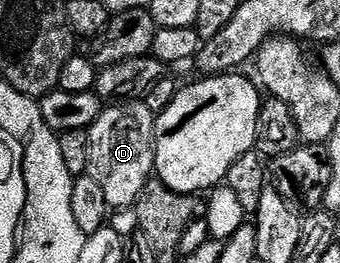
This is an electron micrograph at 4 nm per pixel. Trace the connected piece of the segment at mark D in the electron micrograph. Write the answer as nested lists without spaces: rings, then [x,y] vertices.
[[[126,100],[122,104],[103,107],[91,126],[92,138],[86,175],[102,187],[111,209],[134,208],[144,186],[155,175],[154,125],[156,114],[142,100]]]

